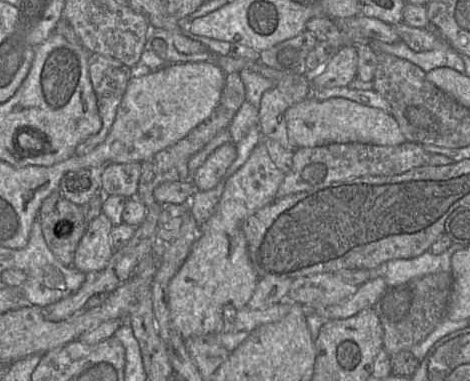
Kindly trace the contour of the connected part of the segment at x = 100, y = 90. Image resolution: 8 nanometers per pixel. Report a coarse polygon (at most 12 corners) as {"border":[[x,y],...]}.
{"border":[[97,53],[88,70],[101,128],[78,144],[76,156],[104,141],[132,77],[129,67]]}

